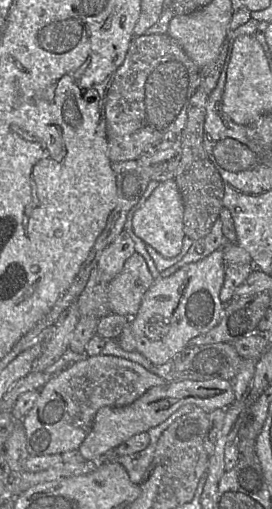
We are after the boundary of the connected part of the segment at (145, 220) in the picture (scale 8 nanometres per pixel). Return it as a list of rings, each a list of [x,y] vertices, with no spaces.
[[[173,178],[159,183],[156,189],[148,197],[145,204],[135,212],[132,219],[132,227],[134,233],[146,244],[155,248],[163,257],[171,258],[176,256],[182,249],[183,239],[185,237],[183,217],[184,204],[182,196],[175,179]]]

